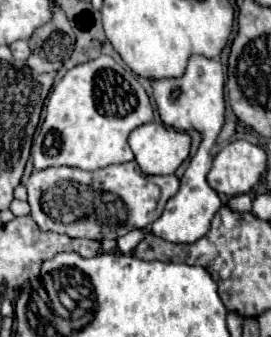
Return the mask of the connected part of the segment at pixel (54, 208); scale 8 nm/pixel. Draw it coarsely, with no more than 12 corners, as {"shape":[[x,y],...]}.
{"shape":[[136,162],[32,172],[42,230],[90,240],[150,226],[176,174]]}

